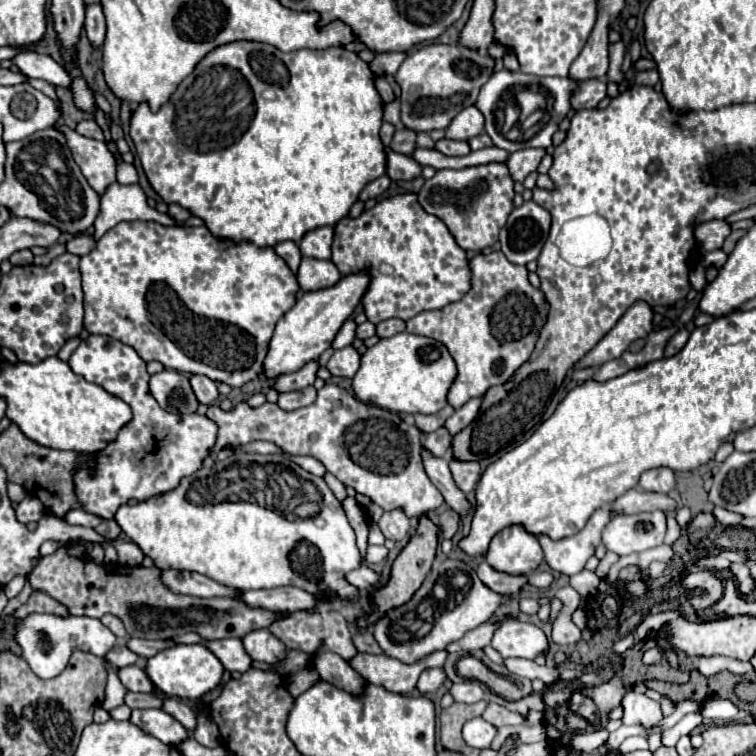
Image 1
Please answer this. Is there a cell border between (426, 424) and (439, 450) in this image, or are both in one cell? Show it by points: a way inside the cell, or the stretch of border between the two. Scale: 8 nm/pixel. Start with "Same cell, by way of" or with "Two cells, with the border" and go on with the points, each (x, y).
Two cells, with the border (422, 436), (424, 434), (430, 434), (430, 432), (434, 432), (434, 430), (438, 430), (438, 428), (441, 428), (443, 425), (445, 425)

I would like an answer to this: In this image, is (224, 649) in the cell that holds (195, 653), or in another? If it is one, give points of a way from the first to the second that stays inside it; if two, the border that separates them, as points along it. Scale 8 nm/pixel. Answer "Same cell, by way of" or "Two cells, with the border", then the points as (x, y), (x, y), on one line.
Two cells, with the border (201, 643), (204, 646), (206, 646), (206, 648), (208, 648), (208, 650), (210, 650), (212, 654), (216, 655), (216, 658), (220, 660), (225, 670)

